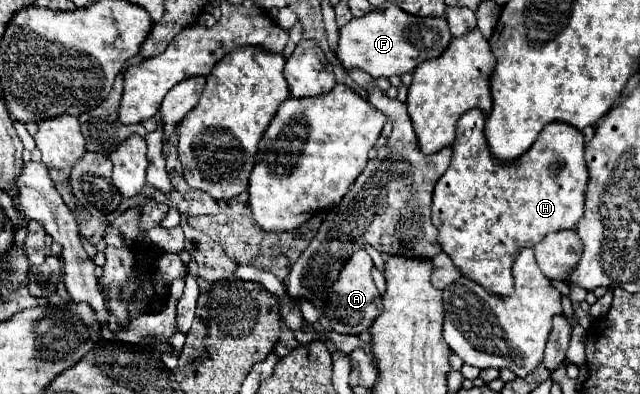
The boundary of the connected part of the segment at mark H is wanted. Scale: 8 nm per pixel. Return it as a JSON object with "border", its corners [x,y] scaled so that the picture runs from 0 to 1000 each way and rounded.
{"border":[[[736,277],[730,282],[717,307],[714,307],[714,348],[708,358],[708,398],[705,398],[705,419],[695,434],[695,444],[683,459],[680,485],[677,485],[677,571],[686,581],[683,596],[683,617],[689,622],[689,637],[702,647],[702,657],[708,662],[708,673],[720,688],[723,703],[748,718],[752,728],[758,728],[761,739],[780,749],[780,754],[792,754],[802,749],[802,698],[798,698],[798,678],[811,647],[814,632],[820,627],[833,627],[839,622],[852,596],[867,591],[867,586],[880,586],[880,581],[898,581],[905,556],[911,551],[911,515],[914,515],[914,480],[917,480],[917,459],[920,459],[920,434],[917,434],[917,414],[911,404],[911,378],[914,378],[914,358],[911,358],[911,338],[886,312],[858,312],[839,348],[839,358],[830,368],[830,378],[823,388],[817,388],[808,414],[780,414],[764,393],[764,373],[755,343],[755,317],[758,317],[758,292],[748,277]]]}

